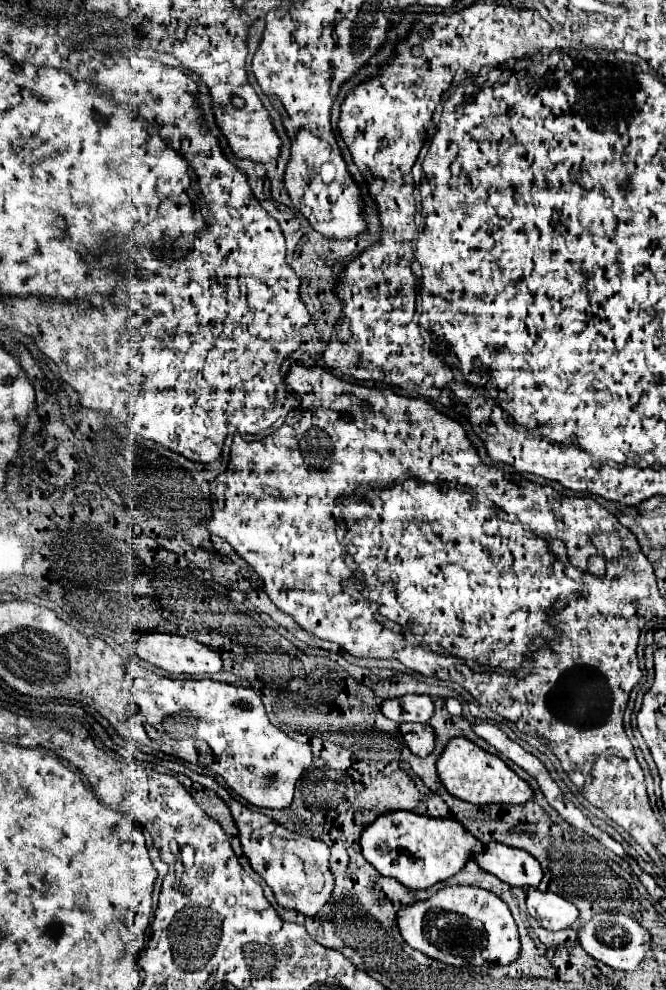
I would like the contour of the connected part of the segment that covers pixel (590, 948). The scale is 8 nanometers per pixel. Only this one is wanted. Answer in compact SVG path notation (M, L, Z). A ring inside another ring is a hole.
M602 912L592 916L588 922L578 922L572 926L576 930L576 938L580 946L598 962L614 968L614 970L634 970L650 952L650 934L632 918L624 914Z

